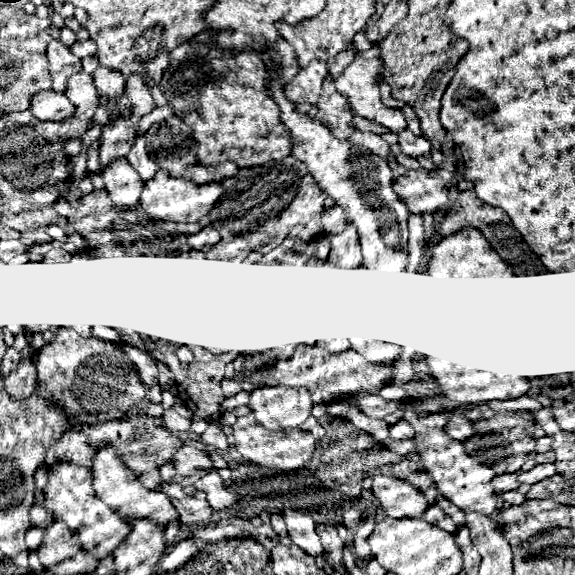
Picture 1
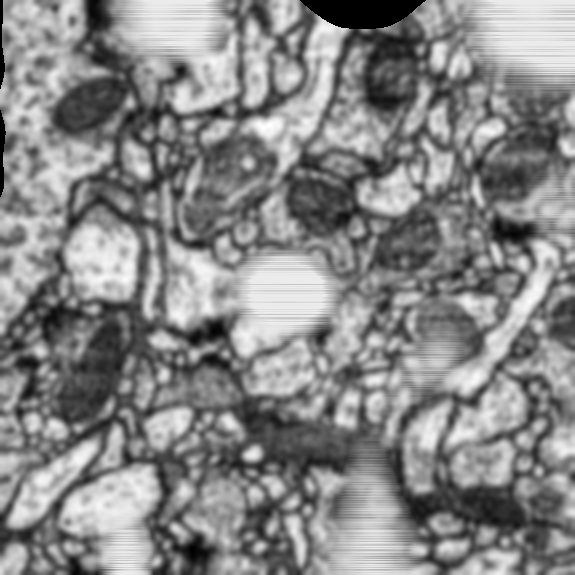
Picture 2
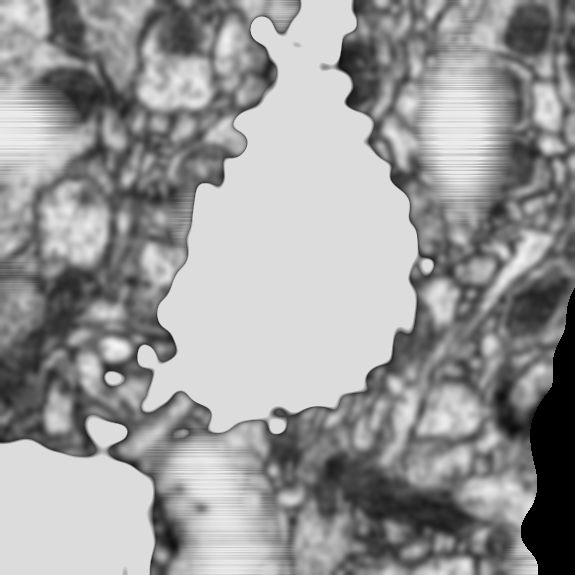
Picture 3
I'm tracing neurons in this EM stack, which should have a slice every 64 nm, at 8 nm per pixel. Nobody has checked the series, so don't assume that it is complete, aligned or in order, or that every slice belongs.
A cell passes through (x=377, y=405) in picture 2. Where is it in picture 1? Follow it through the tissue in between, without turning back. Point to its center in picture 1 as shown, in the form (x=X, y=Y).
(x=192, y=463)

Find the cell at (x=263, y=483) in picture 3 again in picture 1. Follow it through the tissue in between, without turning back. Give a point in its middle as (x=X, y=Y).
(x=278, y=525)

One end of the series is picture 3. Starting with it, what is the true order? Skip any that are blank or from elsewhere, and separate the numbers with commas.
3, 2, 1

